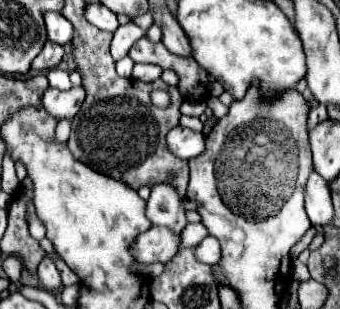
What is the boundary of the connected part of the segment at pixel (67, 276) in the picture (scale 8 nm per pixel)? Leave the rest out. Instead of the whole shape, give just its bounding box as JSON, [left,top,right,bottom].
[47,253,79,286]

